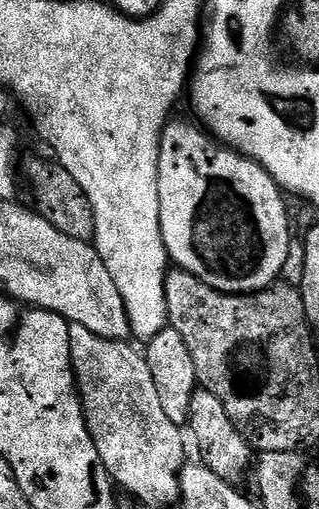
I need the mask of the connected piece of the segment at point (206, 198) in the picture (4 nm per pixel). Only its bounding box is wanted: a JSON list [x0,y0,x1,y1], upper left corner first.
[159,121,289,294]

